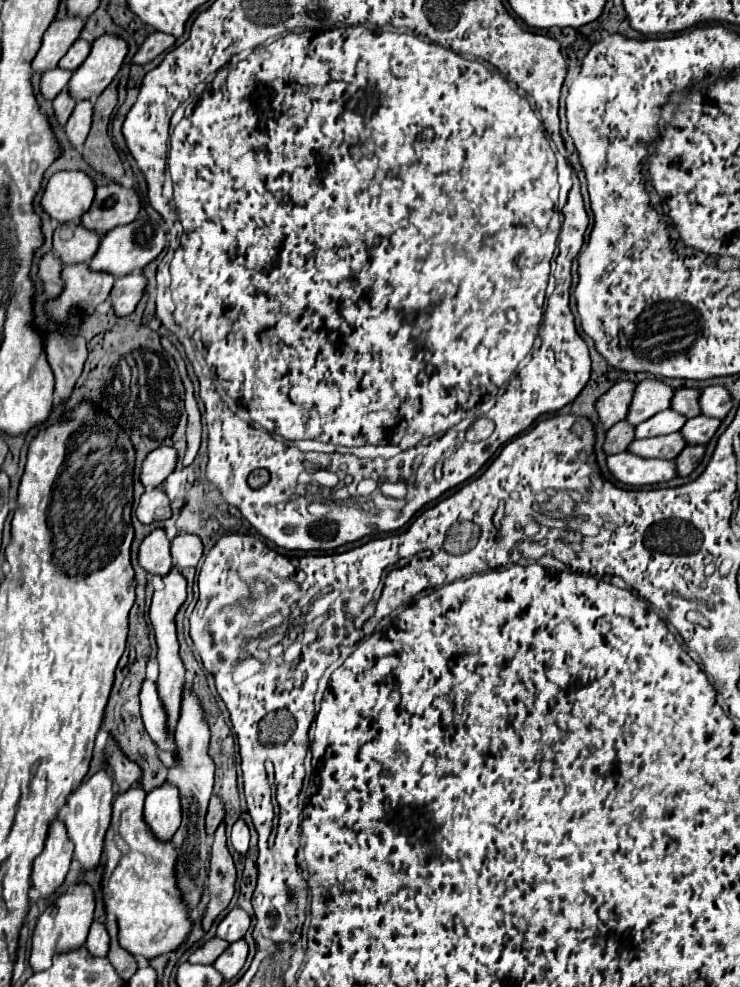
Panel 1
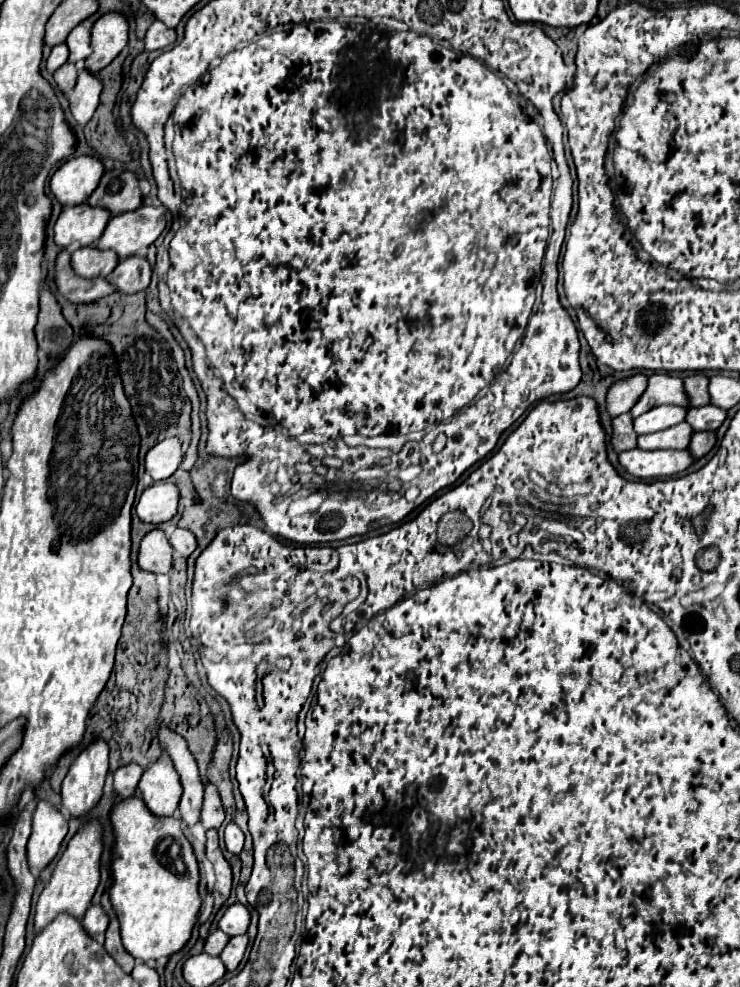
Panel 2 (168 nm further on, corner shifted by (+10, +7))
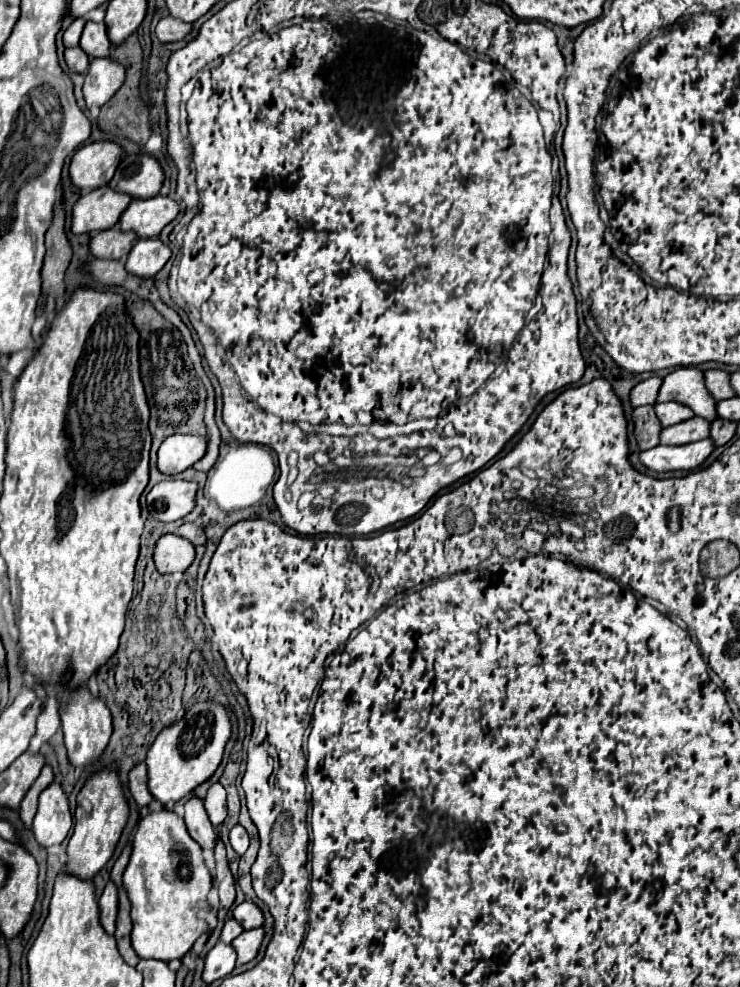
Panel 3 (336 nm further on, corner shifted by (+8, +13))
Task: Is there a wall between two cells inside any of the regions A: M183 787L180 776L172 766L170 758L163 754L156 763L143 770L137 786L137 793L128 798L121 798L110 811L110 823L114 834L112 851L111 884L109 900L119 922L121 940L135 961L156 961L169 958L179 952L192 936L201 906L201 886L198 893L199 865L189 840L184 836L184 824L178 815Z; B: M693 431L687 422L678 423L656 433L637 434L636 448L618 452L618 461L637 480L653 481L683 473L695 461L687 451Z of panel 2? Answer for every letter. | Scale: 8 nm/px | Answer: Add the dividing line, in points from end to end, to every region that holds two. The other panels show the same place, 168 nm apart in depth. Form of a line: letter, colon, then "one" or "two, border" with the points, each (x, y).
A: two, border (137, 792), (153, 815), (157, 817), (175, 816)
B: two, border (637, 446), (645, 449), (686, 450)

